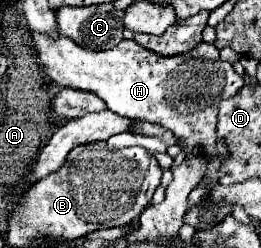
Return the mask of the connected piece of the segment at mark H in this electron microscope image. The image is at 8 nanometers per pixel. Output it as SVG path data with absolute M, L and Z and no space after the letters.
M31 33L31 39L37 55L41 57L45 75L55 85L95 93L105 101L109 111L121 117L163 125L179 137L179 145L183 145L187 153L191 153L195 145L201 145L209 157L205 179L217 183L217 171L227 157L225 141L217 139L217 99L233 97L245 81L235 73L231 63L219 57L219 49L215 45L201 43L185 55L161 57L157 53L149 53L131 39L123 39L109 51L83 49L65 35L51 37L45 33Z

